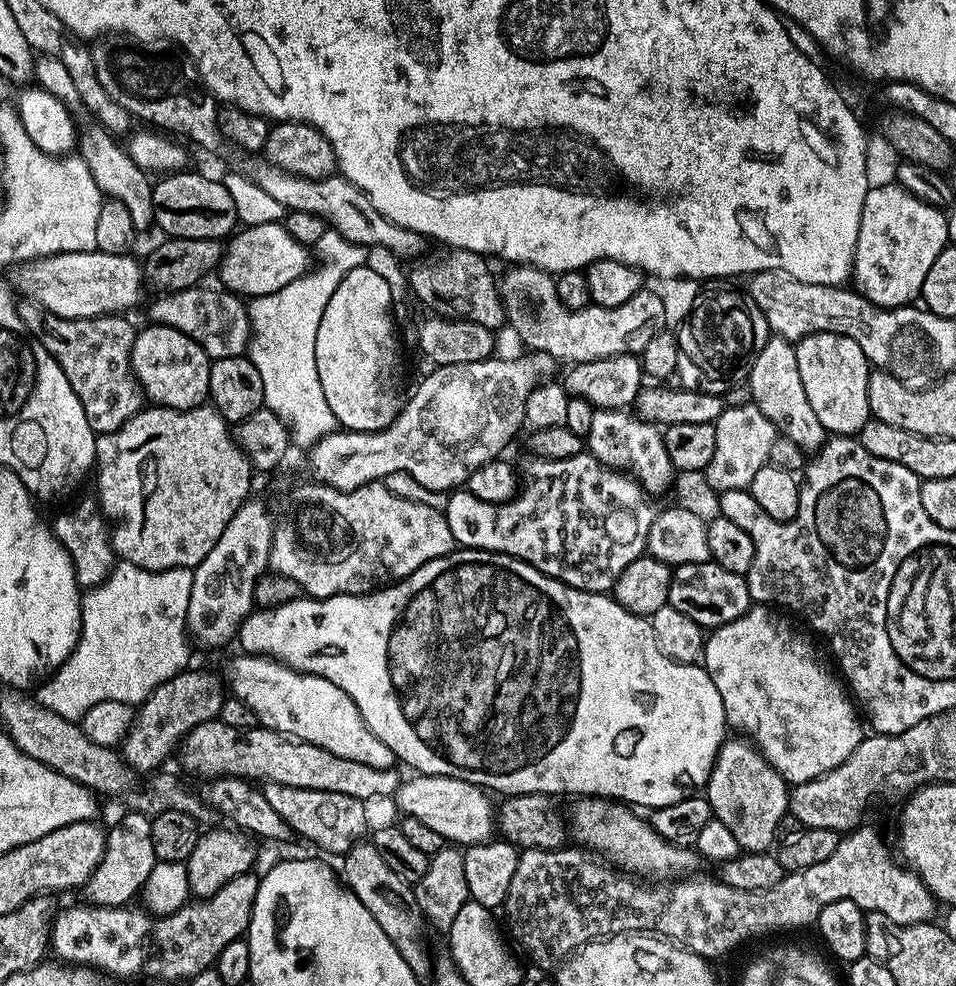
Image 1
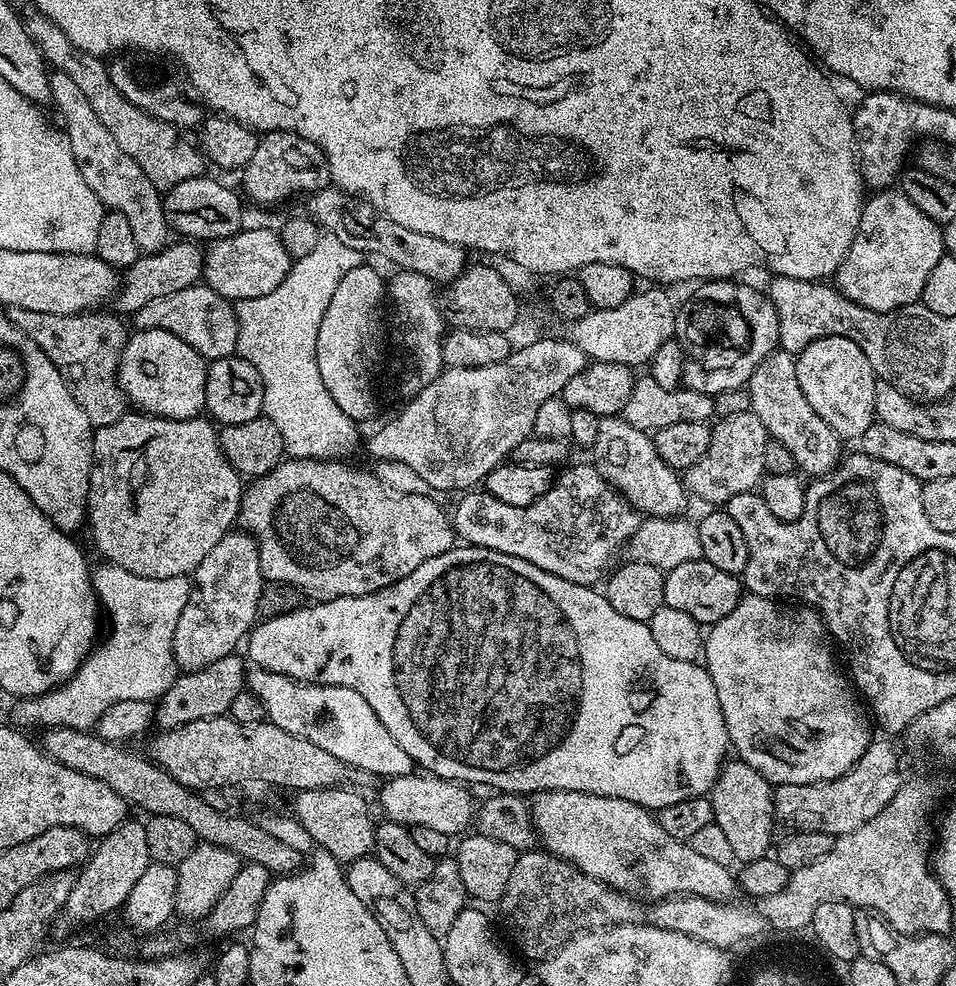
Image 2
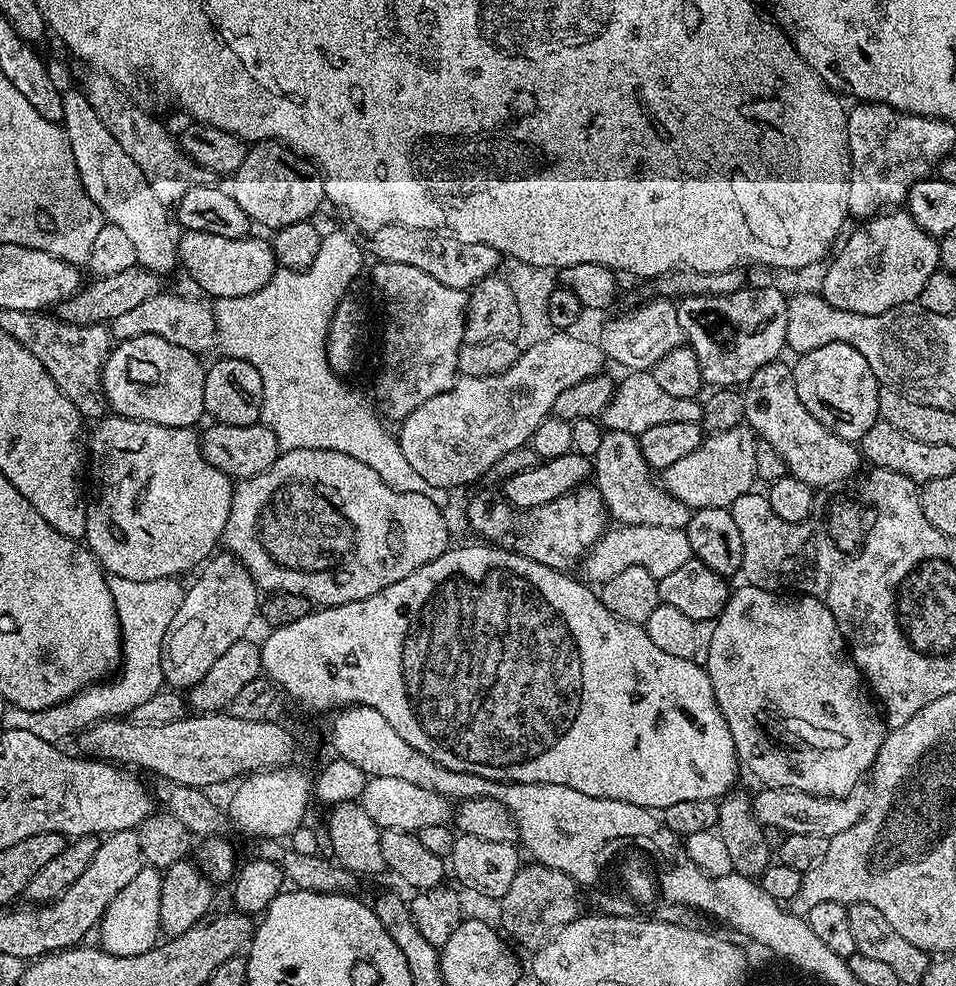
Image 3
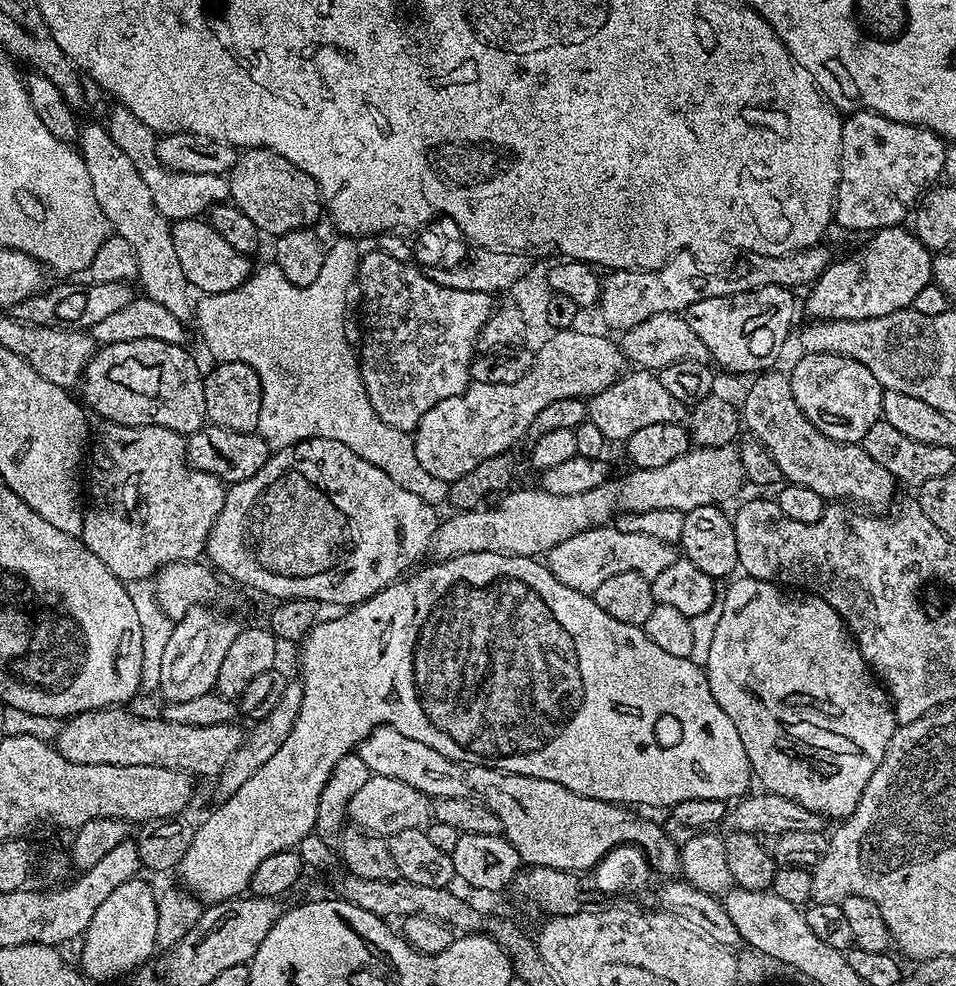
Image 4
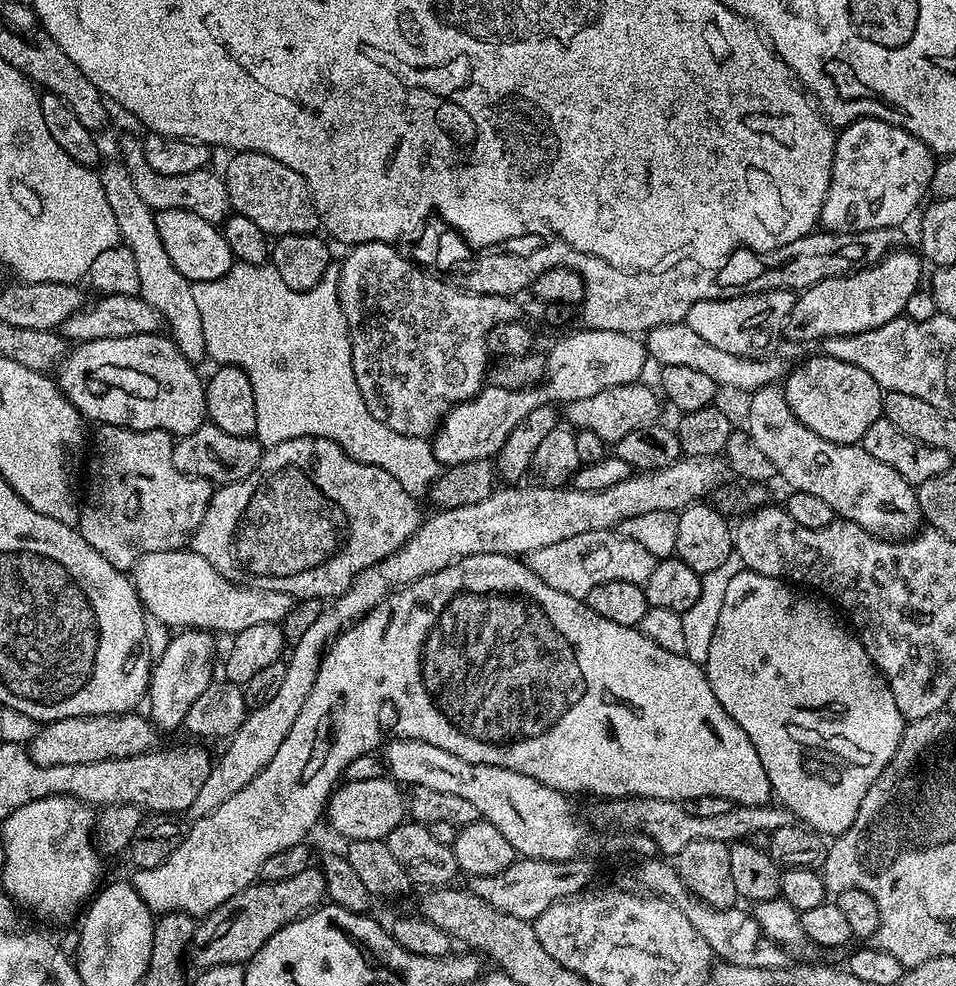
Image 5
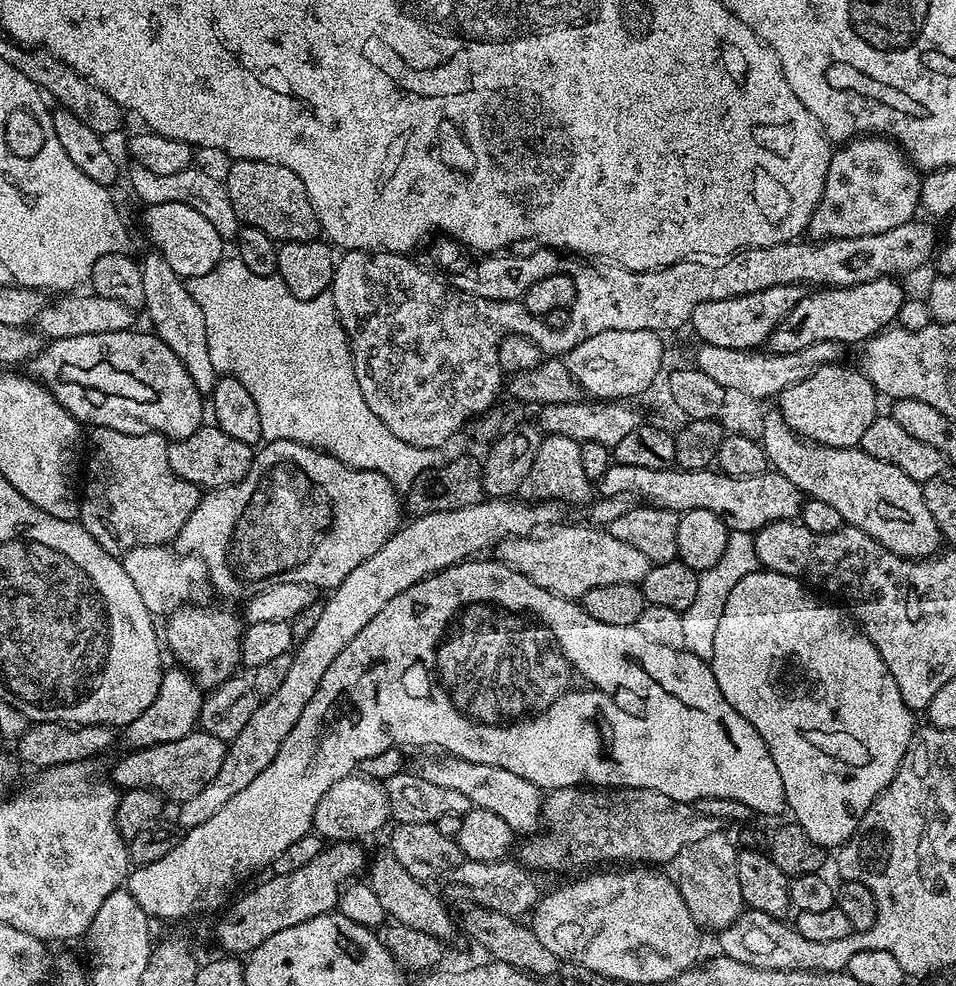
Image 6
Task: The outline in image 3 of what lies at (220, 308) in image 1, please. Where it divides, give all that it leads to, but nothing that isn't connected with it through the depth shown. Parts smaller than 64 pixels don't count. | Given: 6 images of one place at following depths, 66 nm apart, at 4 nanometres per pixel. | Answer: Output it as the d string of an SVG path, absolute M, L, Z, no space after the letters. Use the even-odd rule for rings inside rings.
M161 290L154 298L146 298L146 302L141 302L126 314L114 318L110 321L110 331L116 342L154 334L158 338L166 338L166 342L174 342L174 346L182 346L182 350L197 354L205 354L204 352L215 349L218 344L213 305L191 300L188 296L171 296L168 290Z

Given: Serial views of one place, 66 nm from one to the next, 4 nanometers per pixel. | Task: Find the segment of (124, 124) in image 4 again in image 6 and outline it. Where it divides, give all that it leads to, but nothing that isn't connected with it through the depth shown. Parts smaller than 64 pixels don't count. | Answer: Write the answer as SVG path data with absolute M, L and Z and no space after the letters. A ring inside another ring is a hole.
M132 166L129 169L128 184L132 187L133 194L141 200L141 205L182 202L193 210L198 210L198 214L202 214L202 218L206 218L206 222L210 222L210 226L218 230L218 234L225 242L235 241L242 225L230 202L228 185L221 177L219 180L218 177L203 172L199 166L187 168L178 174L154 174L150 170L142 170L139 166Z

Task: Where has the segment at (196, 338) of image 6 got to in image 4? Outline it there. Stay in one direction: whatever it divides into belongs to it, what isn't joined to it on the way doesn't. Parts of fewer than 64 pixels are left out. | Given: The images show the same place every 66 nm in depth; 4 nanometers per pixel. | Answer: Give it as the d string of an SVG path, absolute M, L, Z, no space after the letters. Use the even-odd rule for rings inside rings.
M103 123L88 124L79 129L78 151L84 160L86 170L90 174L90 182L94 186L94 196L98 198L98 204L106 214L111 231L115 235L126 238L130 246L134 246L134 258L138 258L138 284L144 287L143 295L149 300L158 302L160 306L166 306L170 314L187 321L193 315L194 304L188 301L190 285L186 274L182 274L182 262L178 262L178 254L174 251L174 238L172 237L172 224L154 206L154 198L150 198L150 189L146 187L146 182L142 182L142 174L134 170L134 162L114 146L114 138L110 138L107 127Z

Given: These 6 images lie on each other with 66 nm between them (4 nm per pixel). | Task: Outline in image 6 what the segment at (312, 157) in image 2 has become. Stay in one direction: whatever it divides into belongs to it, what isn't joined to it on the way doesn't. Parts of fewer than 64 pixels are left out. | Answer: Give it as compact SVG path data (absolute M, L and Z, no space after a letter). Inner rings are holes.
M232 160L229 165L226 183L241 225L257 227L275 242L306 242L321 235L306 186L302 186L302 178L294 170L265 160Z

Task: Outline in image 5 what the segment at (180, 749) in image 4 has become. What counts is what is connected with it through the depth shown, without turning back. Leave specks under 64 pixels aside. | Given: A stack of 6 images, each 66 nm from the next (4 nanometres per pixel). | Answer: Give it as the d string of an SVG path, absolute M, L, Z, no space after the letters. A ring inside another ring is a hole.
M147 715L79 716L47 721L26 746L38 766L86 766L103 760L121 760L157 747L158 729Z

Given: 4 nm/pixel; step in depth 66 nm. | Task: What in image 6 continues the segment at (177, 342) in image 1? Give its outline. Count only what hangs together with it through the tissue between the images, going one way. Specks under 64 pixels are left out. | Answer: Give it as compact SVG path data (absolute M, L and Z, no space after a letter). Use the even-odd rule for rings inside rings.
M115 332L114 334L82 334L82 338L62 338L45 343L30 362L31 375L81 425L109 428L122 434L157 432L169 441L181 440L198 430L206 420L206 400L194 386L194 378L186 374L186 366L178 362L174 350L156 337L155 332Z

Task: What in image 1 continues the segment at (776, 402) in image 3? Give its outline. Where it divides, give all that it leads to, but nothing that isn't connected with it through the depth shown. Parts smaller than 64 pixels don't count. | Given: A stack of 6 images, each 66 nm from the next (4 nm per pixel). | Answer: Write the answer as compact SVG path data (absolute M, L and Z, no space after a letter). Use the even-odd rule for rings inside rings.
M769 335L766 346L758 350L758 358L754 358L746 381L753 394L752 403L762 410L762 414L766 414L766 418L770 418L779 435L790 438L790 442L797 443L806 454L820 451L826 433L822 422L818 422L818 414L814 414L810 402L806 402L806 390L802 386L802 374L798 374L798 354L793 341Z

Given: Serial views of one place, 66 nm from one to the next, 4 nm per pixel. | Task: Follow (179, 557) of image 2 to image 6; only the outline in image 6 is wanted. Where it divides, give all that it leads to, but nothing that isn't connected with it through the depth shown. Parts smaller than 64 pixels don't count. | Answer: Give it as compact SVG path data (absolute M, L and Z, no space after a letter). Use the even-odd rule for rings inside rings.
M92 428L89 433L79 523L95 538L98 546L110 553L115 553L116 548L171 545L182 526L186 526L186 518L194 514L202 492L170 470L168 437L157 432L122 434L109 428Z

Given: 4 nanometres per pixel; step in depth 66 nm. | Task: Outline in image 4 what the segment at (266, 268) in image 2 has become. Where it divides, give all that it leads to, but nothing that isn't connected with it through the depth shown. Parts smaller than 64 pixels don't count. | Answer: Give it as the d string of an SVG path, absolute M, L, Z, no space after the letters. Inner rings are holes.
M193 218L190 220L178 220L172 224L172 237L174 238L174 251L178 254L178 262L182 262L182 274L186 274L189 285L193 289L197 288L197 293L207 294L209 292L225 292L226 290L234 290L238 286L242 286L242 282L246 282L246 278L252 275L254 264L247 255L234 250L230 243L218 234L218 230L212 228L207 219Z

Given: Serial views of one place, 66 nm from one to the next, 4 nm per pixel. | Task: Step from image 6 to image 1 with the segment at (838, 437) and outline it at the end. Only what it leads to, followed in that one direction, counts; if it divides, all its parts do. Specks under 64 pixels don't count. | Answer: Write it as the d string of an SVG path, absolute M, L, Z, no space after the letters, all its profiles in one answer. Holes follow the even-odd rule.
M815 332L795 341L798 354L798 374L802 374L802 386L806 390L806 402L818 414L825 433L834 436L855 437L866 426L870 410L870 367L862 346L854 338L842 334Z

